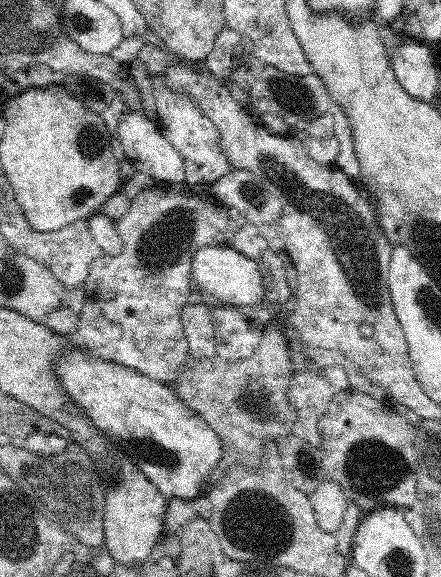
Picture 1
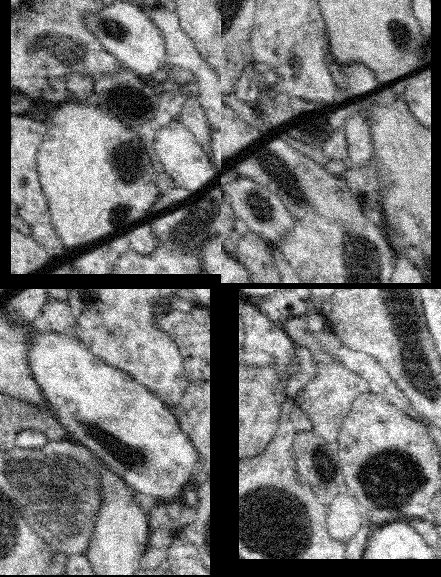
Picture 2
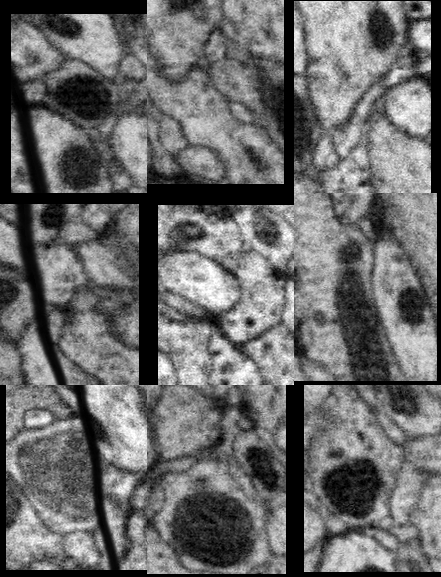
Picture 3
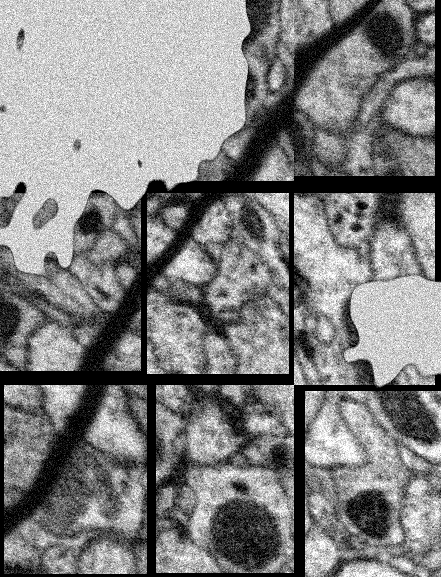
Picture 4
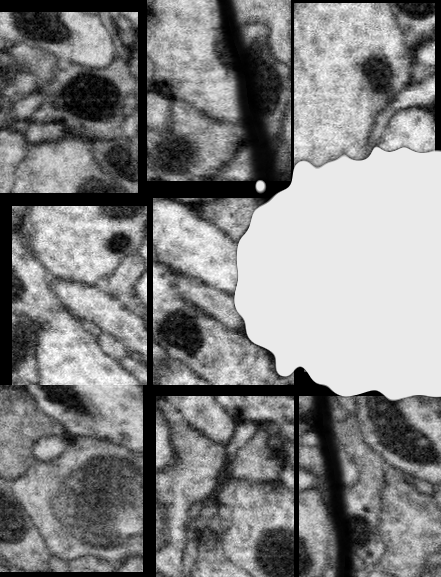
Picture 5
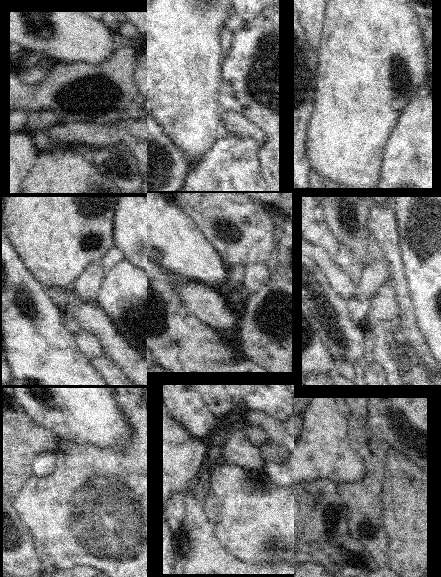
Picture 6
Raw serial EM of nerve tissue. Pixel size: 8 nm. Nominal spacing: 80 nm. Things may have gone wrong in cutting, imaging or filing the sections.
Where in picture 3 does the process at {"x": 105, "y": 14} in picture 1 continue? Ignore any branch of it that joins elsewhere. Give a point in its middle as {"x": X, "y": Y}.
{"x": 81, "y": 30}

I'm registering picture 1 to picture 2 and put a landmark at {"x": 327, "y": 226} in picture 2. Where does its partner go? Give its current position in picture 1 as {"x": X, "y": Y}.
{"x": 324, "y": 213}

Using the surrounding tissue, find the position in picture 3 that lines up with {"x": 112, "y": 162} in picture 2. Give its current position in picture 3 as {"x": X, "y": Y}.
{"x": 68, "y": 161}

